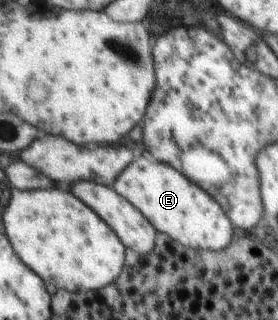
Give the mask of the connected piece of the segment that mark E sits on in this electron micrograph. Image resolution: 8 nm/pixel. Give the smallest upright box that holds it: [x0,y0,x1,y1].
[113,152,233,250]

